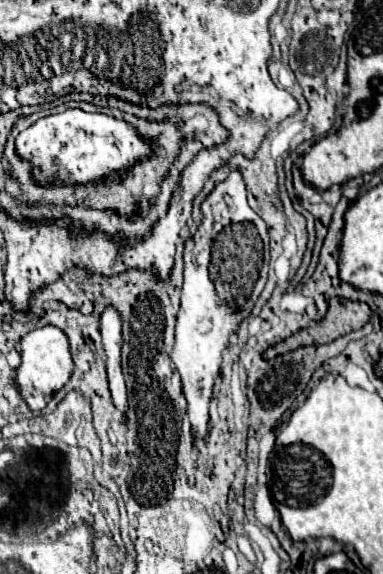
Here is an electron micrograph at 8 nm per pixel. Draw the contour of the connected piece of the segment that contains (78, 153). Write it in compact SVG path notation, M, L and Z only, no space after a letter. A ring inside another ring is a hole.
M76 108L34 122L30 128L18 134L16 150L22 158L34 164L38 180L46 184L90 182L92 178L102 178L116 170L126 170L136 160L152 154L150 144L140 140L126 122L106 114L88 114Z

